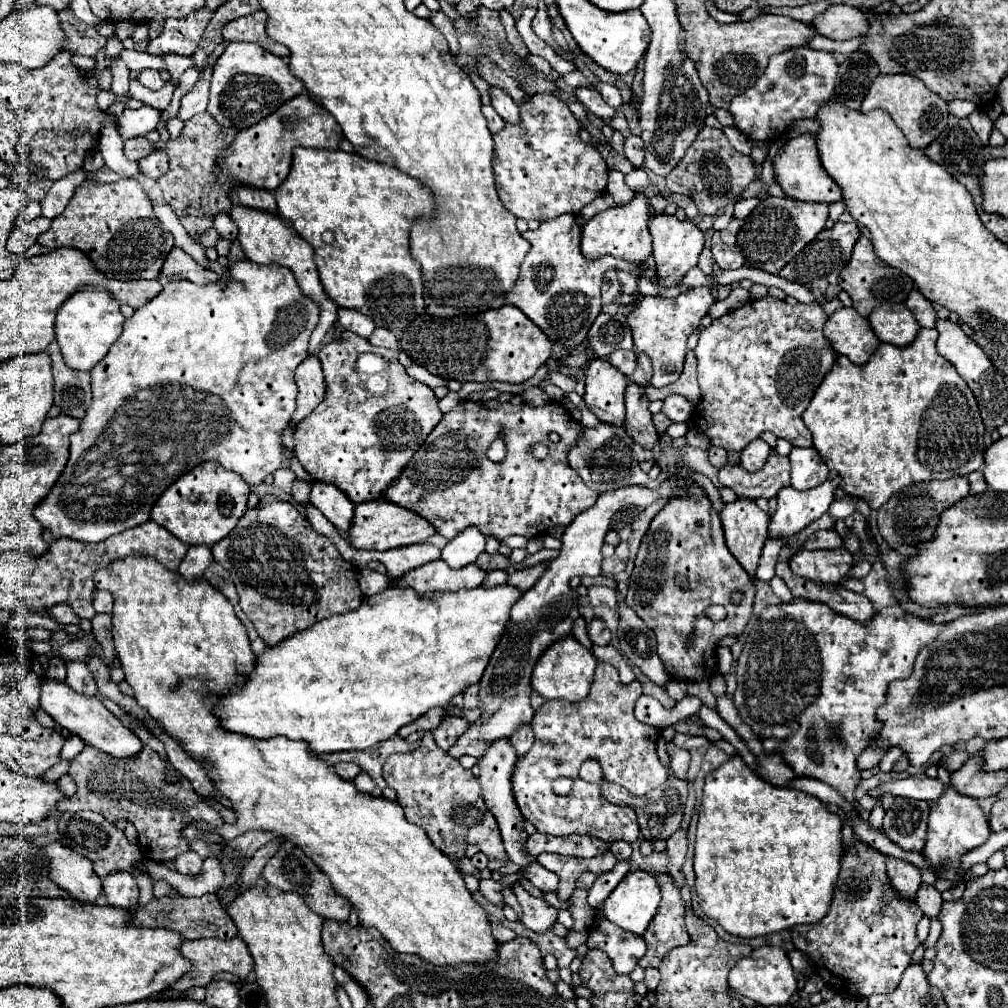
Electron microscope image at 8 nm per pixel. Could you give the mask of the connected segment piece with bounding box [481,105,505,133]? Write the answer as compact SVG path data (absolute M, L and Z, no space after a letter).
M483 105L481 111L483 111L485 119L487 119L487 127L489 127L489 131L491 131L491 133L499 133L499 131L503 129L503 125L505 125L505 121L501 121L499 113L497 113L491 105Z

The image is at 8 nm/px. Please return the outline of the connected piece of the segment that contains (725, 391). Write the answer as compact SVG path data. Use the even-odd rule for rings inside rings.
M771 295L763 299L749 299L743 307L715 319L701 331L699 343L695 347L701 401L693 409L691 423L701 429L701 433L707 435L713 445L723 447L725 451L741 451L765 431L771 431L779 439L787 439L793 447L809 447L811 433L805 427L801 415L837 357L823 335L825 321L827 313L819 303L789 305L787 301L775 299Z

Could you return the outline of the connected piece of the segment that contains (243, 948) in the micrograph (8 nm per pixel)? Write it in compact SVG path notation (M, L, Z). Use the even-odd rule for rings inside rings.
M235 937L231 941L223 941L223 939L197 939L197 941L183 941L179 953L191 961L193 971L185 973L185 977L181 977L181 981L175 981L171 987L185 993L191 985L207 985L213 975L217 971L229 971L239 975L241 979L245 979L251 971L253 971L253 957L247 957L247 945L243 943L243 939Z

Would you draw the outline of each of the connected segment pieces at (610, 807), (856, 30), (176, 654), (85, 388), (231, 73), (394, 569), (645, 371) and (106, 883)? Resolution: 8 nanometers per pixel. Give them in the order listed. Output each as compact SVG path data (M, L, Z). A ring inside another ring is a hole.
M597 663L595 681L585 701L547 701L535 711L531 721L535 743L529 753L517 761L517 769L513 771L513 797L523 817L531 821L539 833L593 835L605 843L619 839L635 843L639 839L639 823L633 807L609 803L599 785L579 779L583 761L595 759L605 773L603 779L623 785L633 795L645 795L667 781L667 769L657 757L659 731L639 723L633 715L633 705L639 697L639 681L625 685L619 681L619 673L611 663ZM557 777L571 777L575 781L571 795L557 797L551 791L551 783Z
M831 5L825 13L811 21L811 27L817 31L817 35L845 41L867 33L867 15L849 5Z
M151 557L117 559L113 565L99 569L93 575L93 581L97 589L111 591L115 599L111 613L113 641L117 643L115 649L125 671L125 681L133 687L139 707L159 721L167 735L181 743L187 755L201 761L207 777L233 803L237 823L213 827L195 821L195 829L217 833L225 841L233 841L249 829L271 829L277 837L295 843L331 879L335 891L359 909L359 923L379 929L399 953L415 953L427 963L453 967L463 963L485 965L497 957L497 941L491 937L487 915L473 901L461 873L457 873L455 865L435 849L421 827L405 821L397 801L355 791L355 785L339 779L335 769L323 759L311 757L307 743L303 741L291 741L287 737L251 739L247 735L223 731L217 725L217 717L209 711L215 695L225 695L239 685L241 677L247 677L255 661L245 625L237 619L231 601L221 591L211 587L203 577L185 579L177 571L163 569L163 565Z
M57 341L49 343L47 353L51 357L53 379L55 379L55 405L61 409L61 413L81 419L87 407L91 405L89 373L69 369L61 357Z
M229 43L217 61L217 67L213 67L209 105L205 111L209 111L219 125L233 125L241 131L259 123L269 113L285 105L285 101L301 95L303 91L305 85L291 75L285 59L275 57L255 43Z
M415 543L409 547L397 547L397 549L389 549L389 551L367 551L369 561L379 561L387 567L387 575L391 579L397 579L401 575L405 575L407 571L421 567L429 561L439 559L439 549L431 543Z
M637 353L637 369L635 369L635 373L629 379L635 381L637 385L647 385L651 373L653 373L653 369L651 369L649 357L645 353Z
M111 873L103 879L103 893L109 905L119 909L135 909L139 899L139 887L131 873Z

